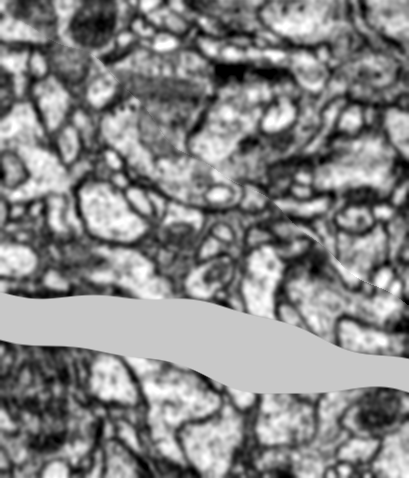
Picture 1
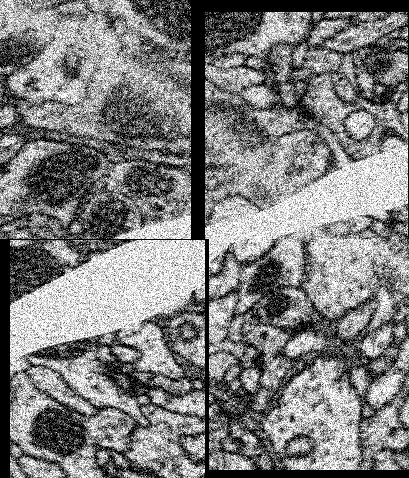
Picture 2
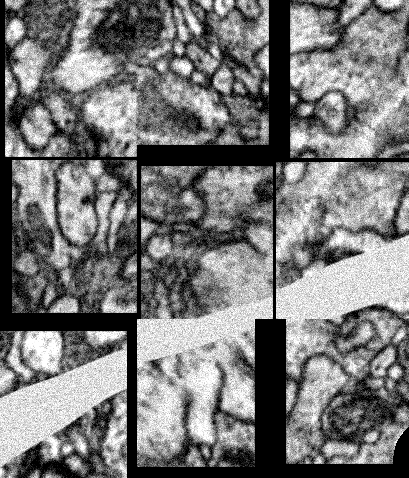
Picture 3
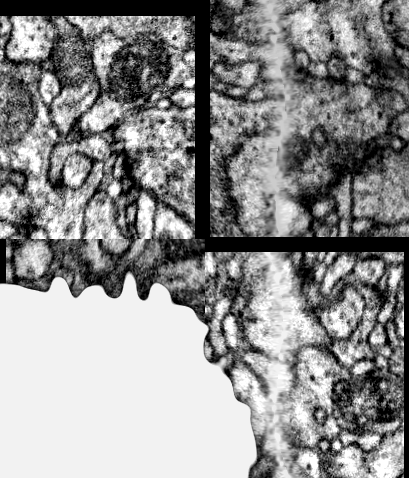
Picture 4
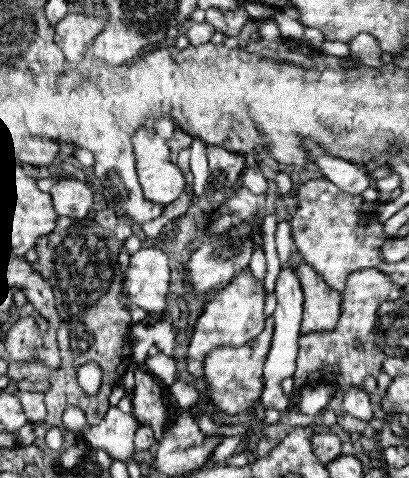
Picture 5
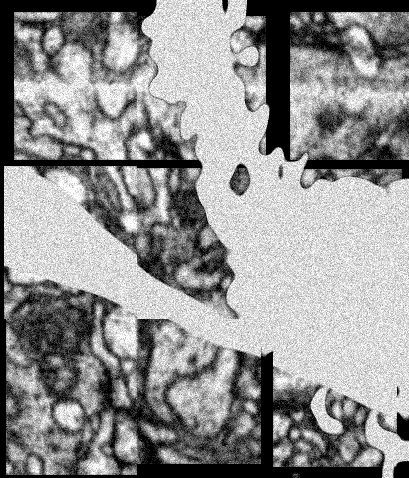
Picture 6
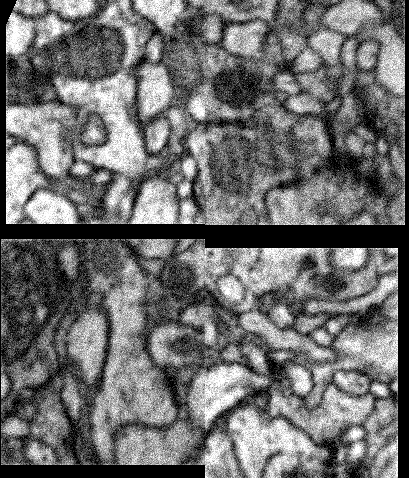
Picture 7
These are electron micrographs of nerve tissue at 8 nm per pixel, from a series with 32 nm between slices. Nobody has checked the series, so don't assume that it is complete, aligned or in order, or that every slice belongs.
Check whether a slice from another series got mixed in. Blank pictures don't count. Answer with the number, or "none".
2

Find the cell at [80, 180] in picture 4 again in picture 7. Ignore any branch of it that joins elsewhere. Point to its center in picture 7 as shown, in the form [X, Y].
[156, 134]

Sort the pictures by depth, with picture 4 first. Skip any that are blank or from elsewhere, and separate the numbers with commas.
4, 5, 3, 6, 1, 7

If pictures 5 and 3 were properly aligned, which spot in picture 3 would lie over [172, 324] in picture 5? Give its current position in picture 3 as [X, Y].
[86, 424]

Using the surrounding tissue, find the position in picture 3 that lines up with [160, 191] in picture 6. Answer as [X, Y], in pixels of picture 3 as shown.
[103, 224]

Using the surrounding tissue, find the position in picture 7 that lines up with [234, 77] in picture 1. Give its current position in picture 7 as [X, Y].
[341, 165]

